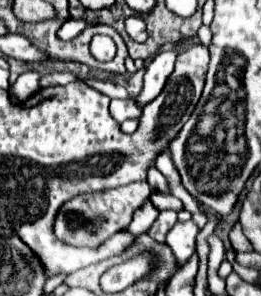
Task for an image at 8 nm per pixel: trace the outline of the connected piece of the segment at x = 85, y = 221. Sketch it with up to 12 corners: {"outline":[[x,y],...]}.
{"outline":[[148,182],[76,196],[52,230],[96,248],[124,230],[150,198]]}

